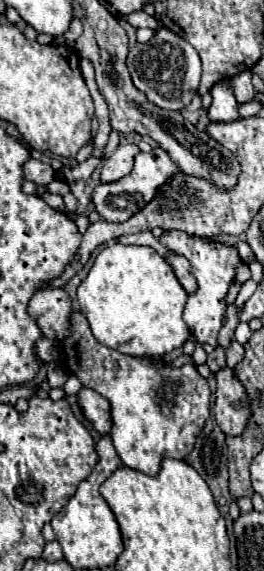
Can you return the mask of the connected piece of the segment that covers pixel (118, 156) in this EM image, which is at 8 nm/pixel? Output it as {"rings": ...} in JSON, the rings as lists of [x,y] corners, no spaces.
{"rings":[[[133,142],[119,144],[117,150],[103,162],[101,182],[115,182],[115,180],[127,176],[133,168],[133,160],[135,160],[137,152],[139,152],[139,148]]]}

